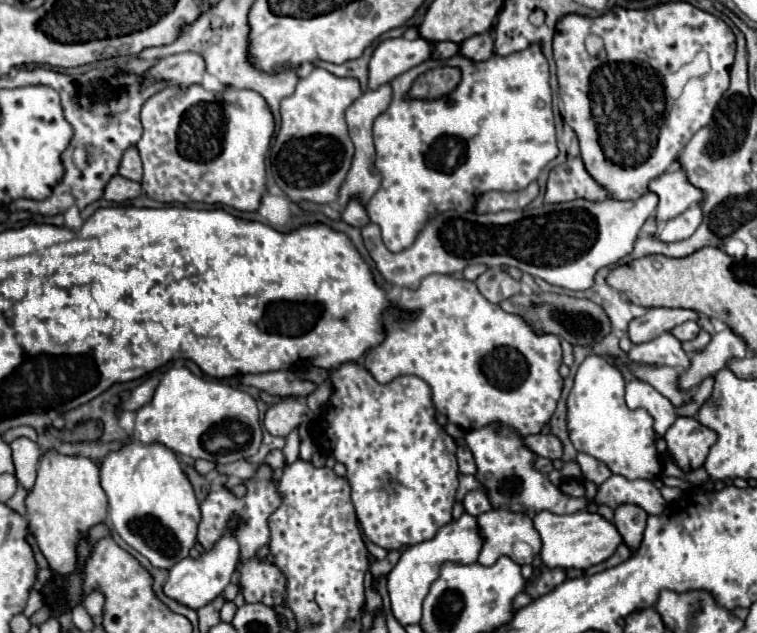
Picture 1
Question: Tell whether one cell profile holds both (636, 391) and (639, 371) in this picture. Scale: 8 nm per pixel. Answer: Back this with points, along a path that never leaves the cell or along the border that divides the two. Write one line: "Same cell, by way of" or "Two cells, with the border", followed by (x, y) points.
Two cells, with the border (638, 379), (651, 384), (657, 392), (668, 398), (675, 407)

